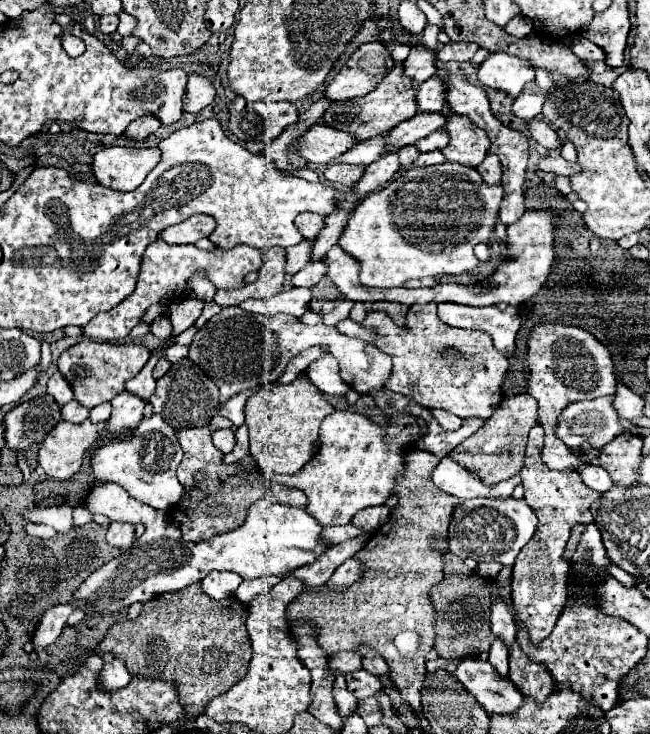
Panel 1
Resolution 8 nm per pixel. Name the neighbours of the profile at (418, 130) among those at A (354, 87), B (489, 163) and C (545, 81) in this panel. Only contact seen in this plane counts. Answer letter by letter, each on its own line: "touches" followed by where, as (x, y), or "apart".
A: apart
B: apart
C: apart

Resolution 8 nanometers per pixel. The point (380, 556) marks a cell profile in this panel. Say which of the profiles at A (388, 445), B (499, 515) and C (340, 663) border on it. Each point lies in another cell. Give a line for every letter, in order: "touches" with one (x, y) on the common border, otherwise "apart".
A: touches (405, 468)
B: touches (450, 519)
C: touches (342, 651)

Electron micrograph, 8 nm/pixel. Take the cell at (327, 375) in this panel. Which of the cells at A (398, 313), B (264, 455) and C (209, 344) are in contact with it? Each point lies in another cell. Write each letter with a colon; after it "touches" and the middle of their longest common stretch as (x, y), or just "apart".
A: apart
B: touches (315, 385)
C: touches (338, 368)

